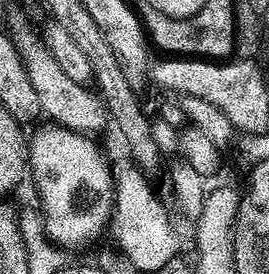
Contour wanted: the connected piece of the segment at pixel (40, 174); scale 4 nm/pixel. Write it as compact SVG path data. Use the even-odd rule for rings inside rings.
M48 123L45 129L31 134L28 141L27 172L32 177L32 185L40 196L38 209L43 214L44 230L53 245L65 250L76 249L79 245L88 245L96 241L109 228L113 220L116 203L116 182L113 180L113 166L104 158L104 153L91 140L91 136L75 129L65 129L63 125Z

